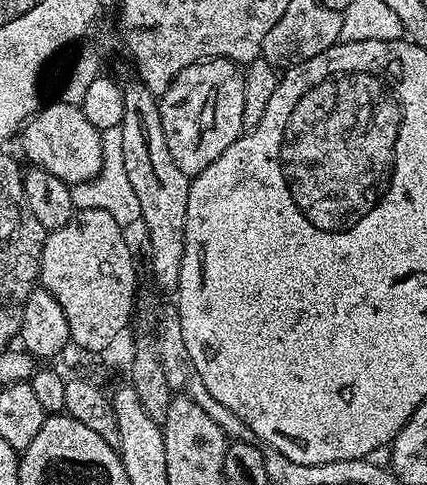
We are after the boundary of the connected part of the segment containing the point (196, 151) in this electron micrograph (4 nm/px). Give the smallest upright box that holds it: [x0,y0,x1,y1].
[160,58,245,178]

